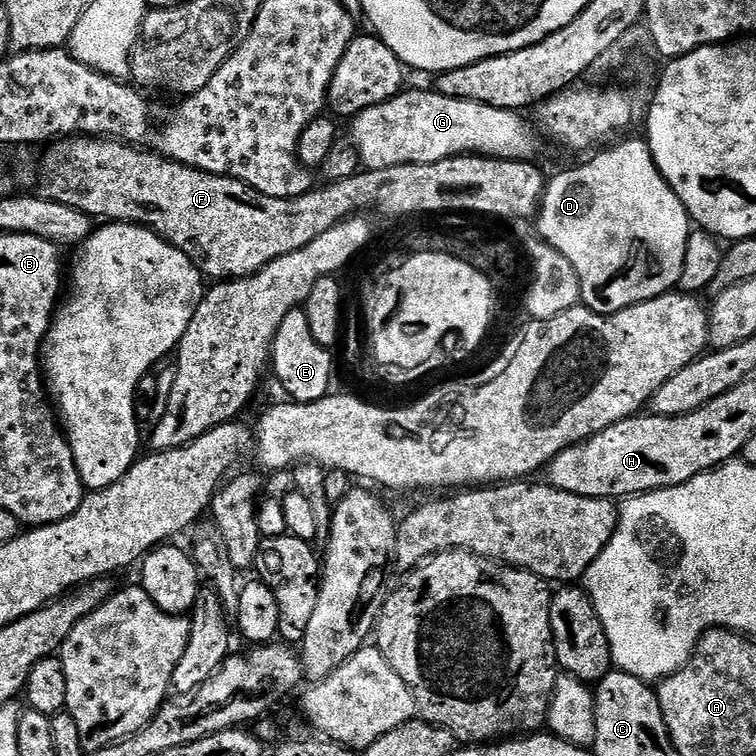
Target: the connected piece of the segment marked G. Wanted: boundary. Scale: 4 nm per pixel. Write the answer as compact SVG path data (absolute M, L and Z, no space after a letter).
M401 90L394 98L390 98L386 102L382 102L378 106L370 106L370 110L362 110L357 116L351 117L352 133L350 139L354 147L360 155L360 163L368 170L382 170L390 166L402 166L403 164L429 164L430 162L442 162L451 156L493 156L496 160L532 160L536 152L536 136L538 132L531 123L528 124L523 120L523 115L520 112L511 112L505 108L498 106L486 106L482 102L474 102L466 98L450 98L443 96L441 92L429 90L429 92L408 92L409 90Z

